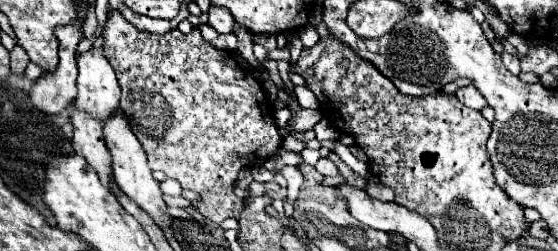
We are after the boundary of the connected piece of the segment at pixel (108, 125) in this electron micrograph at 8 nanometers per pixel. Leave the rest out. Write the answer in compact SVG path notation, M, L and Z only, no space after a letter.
M115 110L113 116L109 116L103 122L103 136L105 136L105 144L111 152L111 164L113 164L113 178L117 180L117 186L133 200L137 202L159 226L171 226L171 216L165 212L165 202L161 198L161 190L159 190L159 182L153 180L151 170L147 166L147 156L145 150L141 146L141 142L137 140L137 136L131 132L129 124L127 124L127 116L121 110Z

